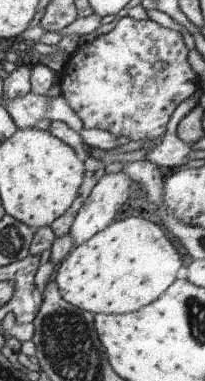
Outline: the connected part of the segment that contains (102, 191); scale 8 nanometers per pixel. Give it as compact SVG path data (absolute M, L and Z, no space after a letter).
M122 171L104 174L75 216L69 232L74 246L88 242L115 221L119 210L129 199L131 183L131 177Z

